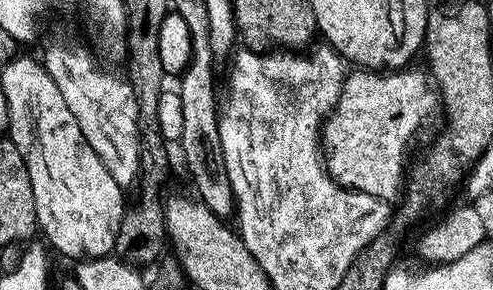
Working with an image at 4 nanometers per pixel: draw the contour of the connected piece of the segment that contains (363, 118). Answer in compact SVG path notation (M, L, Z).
M405 69L396 73L354 70L345 82L335 112L324 123L323 154L327 170L337 180L337 184L346 187L348 191L367 193L390 205L396 204L406 190L407 164L410 162L409 146L412 145L413 138L420 133L421 126L432 117L433 103L435 107L435 95L432 90L409 91L409 73Z

